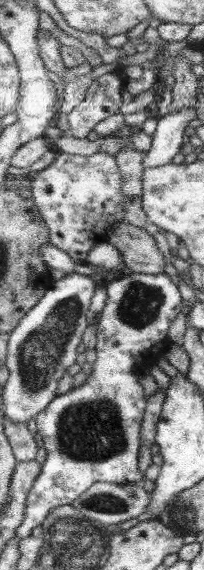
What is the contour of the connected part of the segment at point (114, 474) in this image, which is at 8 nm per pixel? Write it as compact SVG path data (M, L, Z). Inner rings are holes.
M166 273L122 276L112 281L107 287L108 299L96 327L96 355L93 371L79 387L58 395L46 410L36 416L36 425L43 440L46 458L41 467L40 476L34 483L30 495L26 518L18 528L16 536L20 540L29 538L33 528L42 526L52 510L60 506L74 505L74 502L97 482L112 484L139 483L144 480L144 472L139 467L140 432L144 422L144 412L148 397L134 371L143 370L144 356L154 351L158 354L168 345L168 330L172 322L180 316L183 309L183 297L180 288Z

